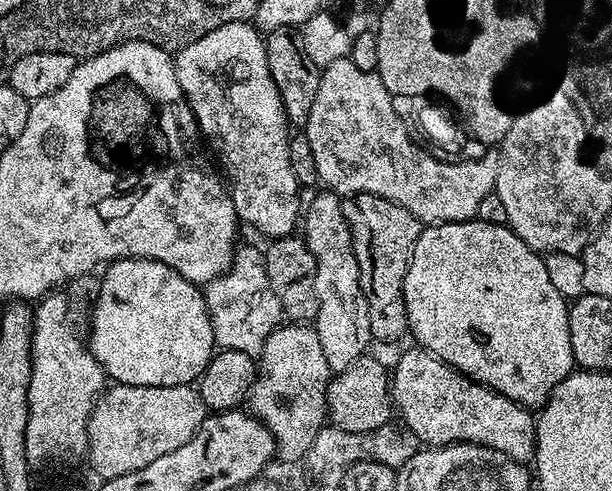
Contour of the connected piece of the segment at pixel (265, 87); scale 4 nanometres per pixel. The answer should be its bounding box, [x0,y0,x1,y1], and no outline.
[174,21,302,239]

